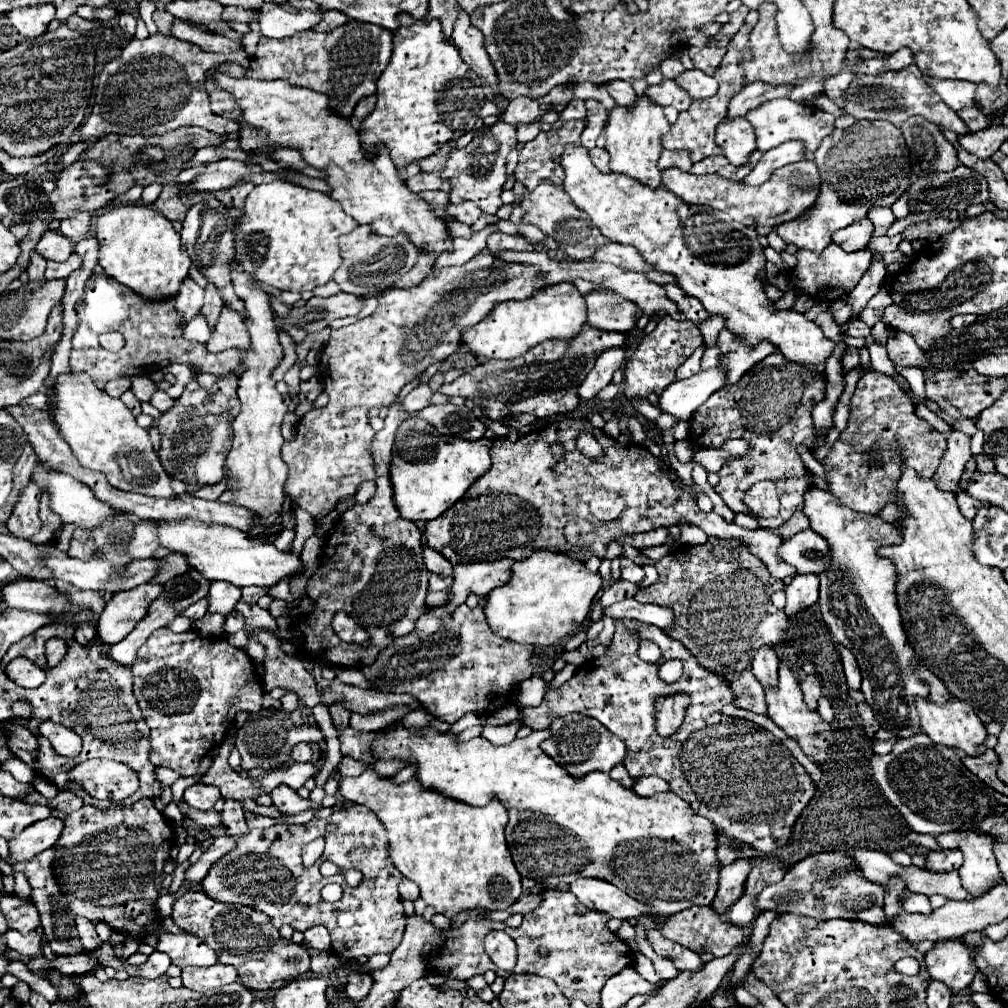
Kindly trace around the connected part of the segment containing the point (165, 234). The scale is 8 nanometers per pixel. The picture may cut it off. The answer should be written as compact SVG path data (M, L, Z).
M111 206L97 218L95 238L99 242L99 266L103 274L131 288L145 300L169 300L179 294L179 286L189 276L191 260L181 246L181 238L173 224L161 212L141 206Z

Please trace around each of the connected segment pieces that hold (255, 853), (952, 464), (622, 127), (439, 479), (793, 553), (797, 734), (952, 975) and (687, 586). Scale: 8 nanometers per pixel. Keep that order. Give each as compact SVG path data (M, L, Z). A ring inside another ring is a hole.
M359 804L335 810L329 822L337 824L333 832L327 832L325 820L311 820L309 824L277 824L267 830L251 830L235 836L235 848L223 854L203 878L203 892L217 902L243 904L265 912L275 928L289 924L293 930L305 932L313 926L325 926L331 934L331 950L345 960L379 952L391 954L403 940L405 914L397 892L403 876L389 860L387 832L381 828L377 816ZM317 836L325 838L325 852L311 868L303 868L301 848ZM325 860L339 866L341 874L325 878L319 872ZM349 868L357 868L363 874L363 882L355 888L343 878L343 872ZM327 882L343 886L343 898L335 904L321 898L321 888Z
M953 430L947 436L947 450L945 456L941 458L941 466L935 472L935 482L939 490L947 490L957 494L959 492L959 478L965 470L967 460L971 458L971 448L969 448L969 436Z
M645 96L637 98L635 110L627 110L623 106L613 108L609 114L609 122L605 126L607 134L607 150L611 156L611 172L625 174L649 188L659 188L661 184L661 170L657 168L657 160L661 156L661 136L669 132L669 122L663 116L663 108L659 104L653 104L651 100L645 100Z
M417 416L407 418L395 434L391 460L391 480L395 490L393 498L401 516L413 522L429 522L449 510L469 490L469 486L491 468L489 446L491 442L487 438L477 442L449 438Z
M811 528L783 540L779 546L779 556L787 560L797 574L821 574L829 568L829 546Z
M781 662L779 666L779 688L771 688L771 690L765 690L765 700L767 700L767 716L789 736L793 738L801 750L805 752L805 756L823 766L827 760L829 760L829 748L833 746L835 742L835 736L833 736L833 728L823 720L819 718L817 712L813 712L811 708L807 708L805 700L803 700L803 694L801 694L801 688L799 688L799 680L795 678L793 670Z
M959 940L937 942L937 948L925 954L925 966L929 978L947 984L953 994L963 992L977 972L971 948Z
M709 538L703 546L681 544L677 550L673 550L663 560L657 560L651 566L657 568L659 580L649 588L639 590L635 598L641 602L671 608L675 628L669 630L667 636L679 640L709 672L729 680L733 672L743 672L751 666L751 652L759 650L761 646L775 648L785 640L785 634L789 630L789 618L783 610L771 604L771 594L781 590L785 584L773 578L761 564L761 560L757 560L757 556L753 556L741 542Z

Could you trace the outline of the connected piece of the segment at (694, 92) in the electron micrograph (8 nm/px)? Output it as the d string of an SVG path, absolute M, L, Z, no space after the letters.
M687 70L681 74L679 82L683 84L683 88L691 94L691 98L711 98L717 94L717 80L707 76L701 70Z

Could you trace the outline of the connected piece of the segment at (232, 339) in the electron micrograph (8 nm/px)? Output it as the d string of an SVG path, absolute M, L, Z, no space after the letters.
M223 308L219 322L215 326L215 332L211 334L211 338L207 342L207 350L209 352L223 352L229 348L249 350L249 344L251 344L249 332L247 332L243 318L237 312Z

